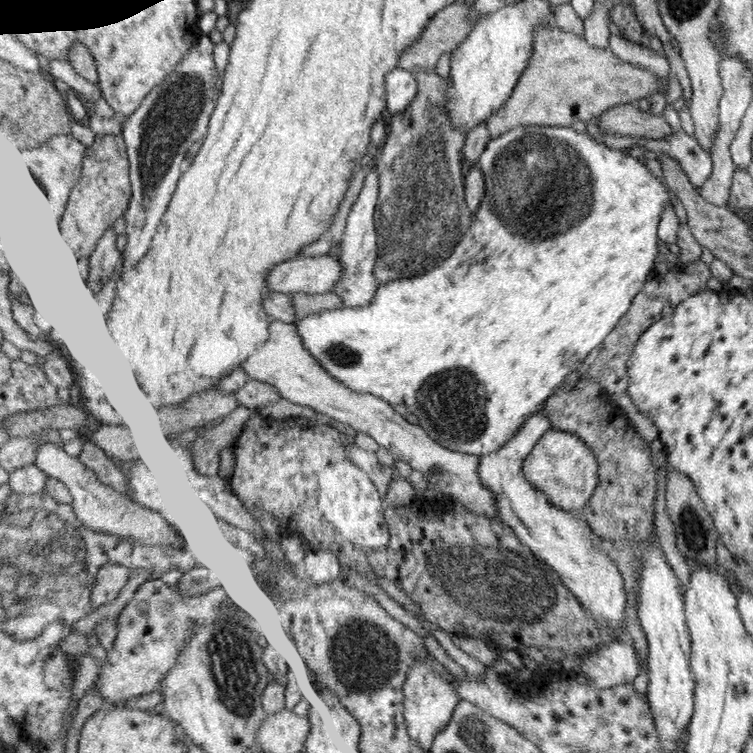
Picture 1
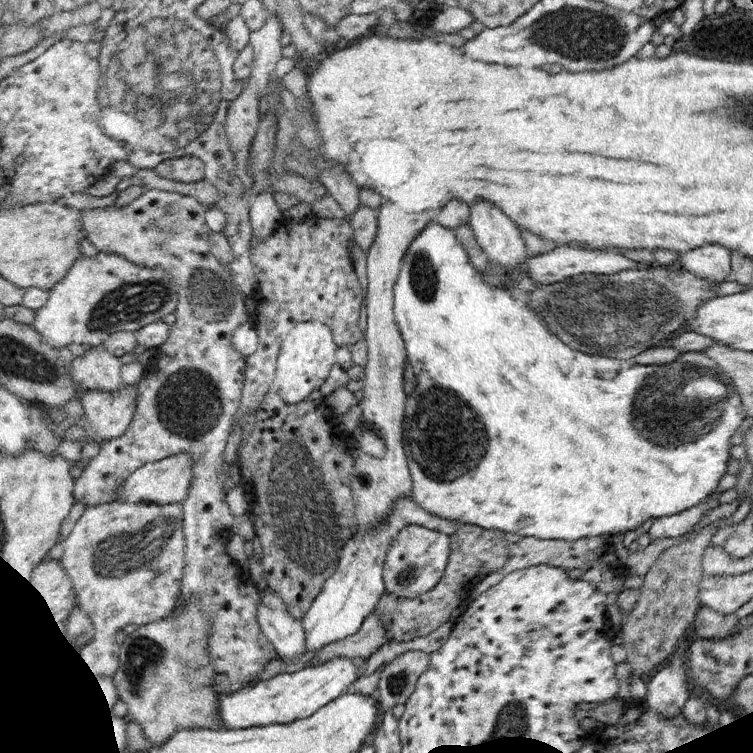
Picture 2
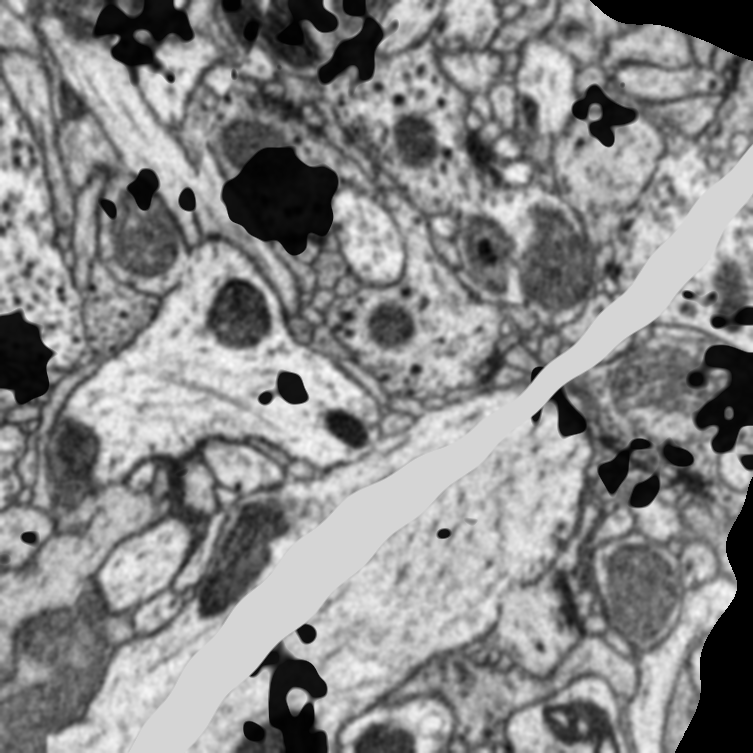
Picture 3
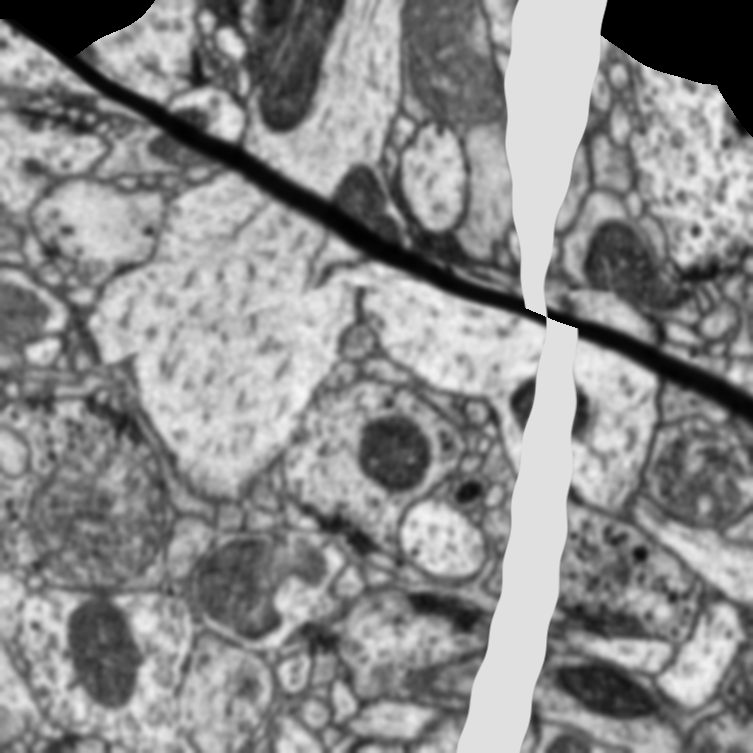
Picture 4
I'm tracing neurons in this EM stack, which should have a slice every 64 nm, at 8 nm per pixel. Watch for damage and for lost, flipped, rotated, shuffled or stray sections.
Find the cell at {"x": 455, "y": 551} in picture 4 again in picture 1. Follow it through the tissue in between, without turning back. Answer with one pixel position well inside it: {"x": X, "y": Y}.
{"x": 347, "y": 493}

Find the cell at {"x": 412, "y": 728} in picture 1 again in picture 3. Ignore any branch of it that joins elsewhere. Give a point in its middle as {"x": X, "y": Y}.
{"x": 405, "y": 20}

